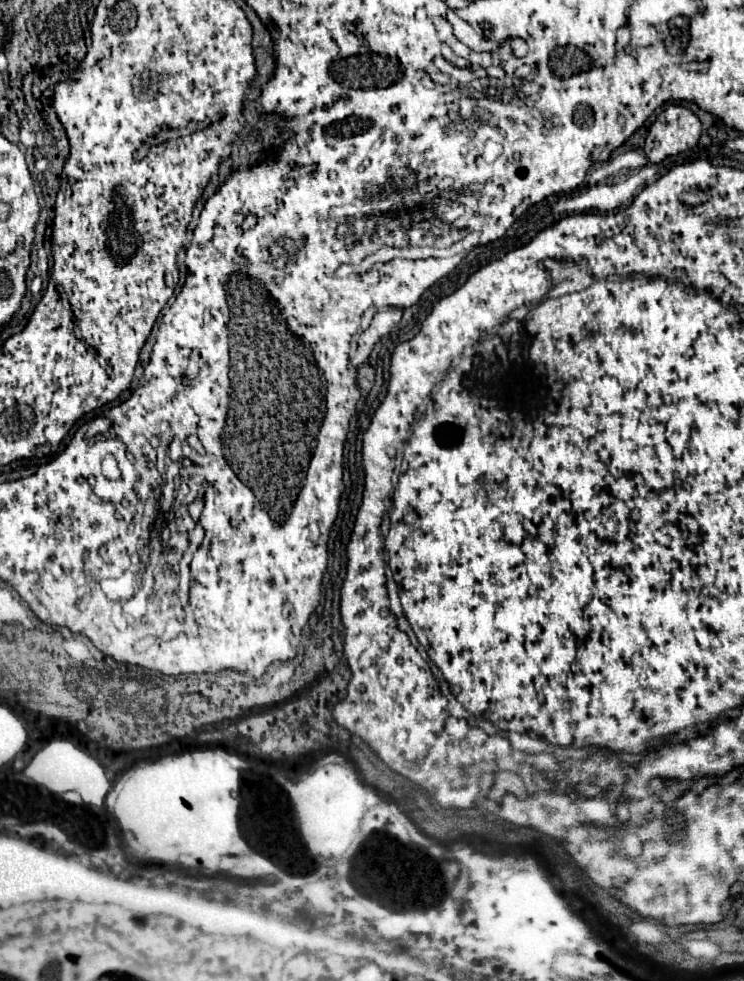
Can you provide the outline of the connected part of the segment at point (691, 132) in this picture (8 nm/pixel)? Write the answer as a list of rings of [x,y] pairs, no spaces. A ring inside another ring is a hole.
[[[669,106],[651,124],[645,140],[645,154],[651,162],[661,162],[671,154],[695,146],[699,136],[701,124],[697,116],[685,106]]]

